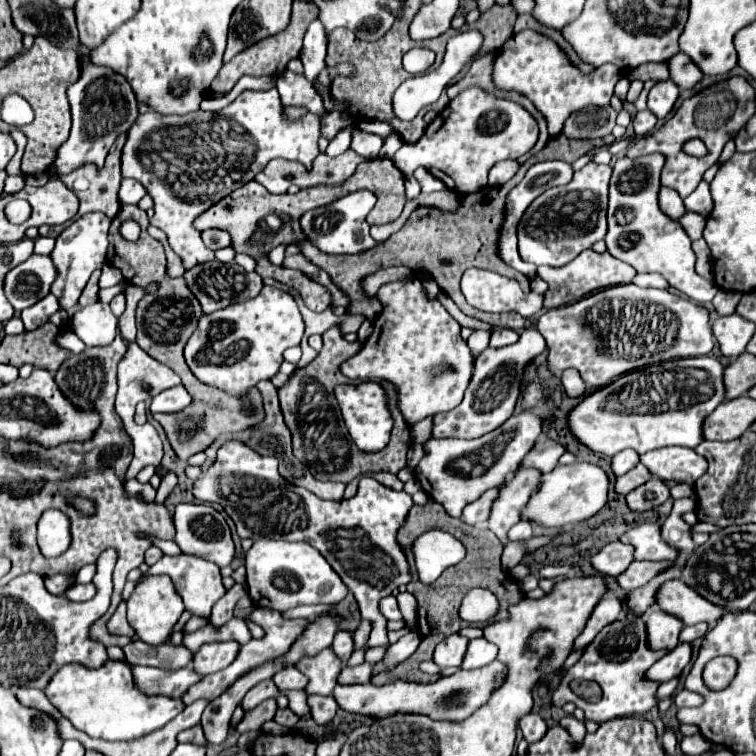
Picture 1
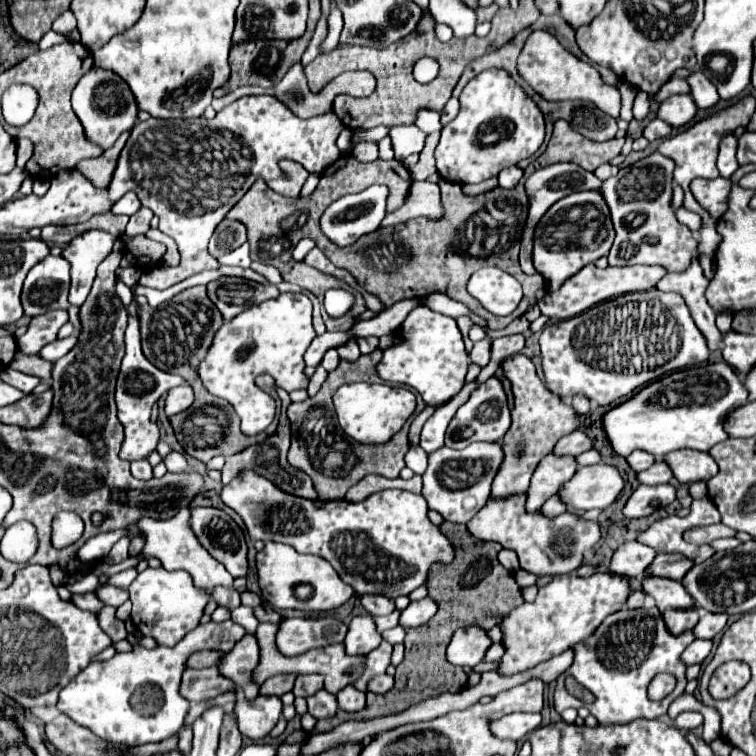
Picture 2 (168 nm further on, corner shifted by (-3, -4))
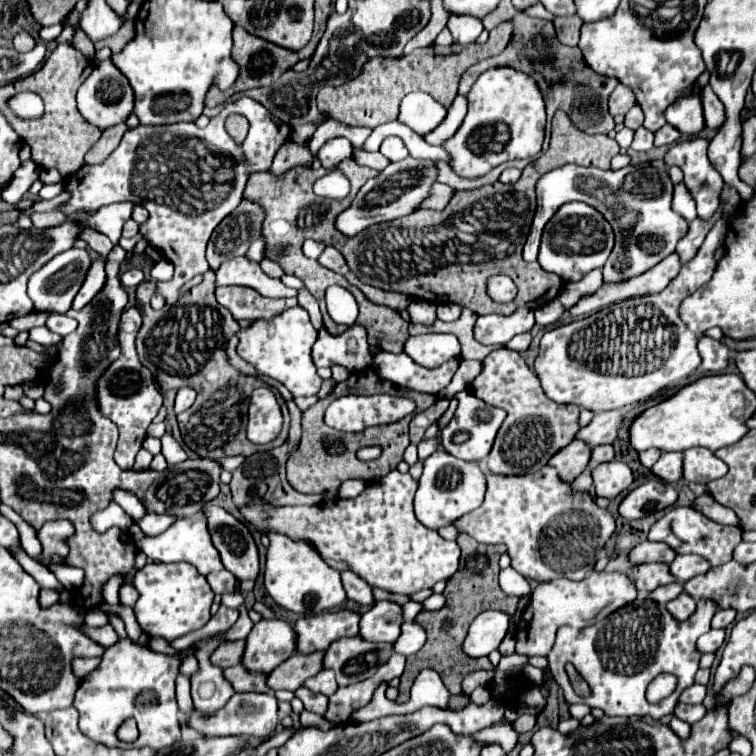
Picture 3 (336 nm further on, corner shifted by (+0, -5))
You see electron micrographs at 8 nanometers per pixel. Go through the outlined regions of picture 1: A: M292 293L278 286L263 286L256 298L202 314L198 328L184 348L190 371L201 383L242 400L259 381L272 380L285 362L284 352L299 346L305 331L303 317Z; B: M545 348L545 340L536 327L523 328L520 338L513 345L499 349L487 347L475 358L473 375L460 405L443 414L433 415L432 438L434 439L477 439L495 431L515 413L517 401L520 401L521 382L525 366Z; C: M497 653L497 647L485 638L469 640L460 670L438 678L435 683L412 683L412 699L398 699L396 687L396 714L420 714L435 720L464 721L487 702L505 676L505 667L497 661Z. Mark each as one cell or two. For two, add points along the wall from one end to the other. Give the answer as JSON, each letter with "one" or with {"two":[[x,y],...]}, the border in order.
{"A":"one","B":"one","C":{"two":[[496,660],[483,666],[461,669]]}}

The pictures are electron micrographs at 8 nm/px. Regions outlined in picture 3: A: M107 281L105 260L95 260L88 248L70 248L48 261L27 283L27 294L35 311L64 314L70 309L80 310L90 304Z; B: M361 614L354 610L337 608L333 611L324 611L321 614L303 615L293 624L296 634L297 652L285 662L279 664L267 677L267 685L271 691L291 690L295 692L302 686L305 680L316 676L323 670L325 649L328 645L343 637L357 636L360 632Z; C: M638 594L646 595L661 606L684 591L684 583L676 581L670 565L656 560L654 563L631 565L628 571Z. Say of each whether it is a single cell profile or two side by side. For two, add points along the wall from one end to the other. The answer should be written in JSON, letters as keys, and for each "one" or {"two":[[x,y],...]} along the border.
{"A":{"two":[[94,259],[88,267],[79,290],[73,297],[71,308]]},"B":{"two":[[297,651],[301,651],[304,654],[317,650],[324,651]]},"C":{"two":[[675,581],[659,585],[645,594]]}}

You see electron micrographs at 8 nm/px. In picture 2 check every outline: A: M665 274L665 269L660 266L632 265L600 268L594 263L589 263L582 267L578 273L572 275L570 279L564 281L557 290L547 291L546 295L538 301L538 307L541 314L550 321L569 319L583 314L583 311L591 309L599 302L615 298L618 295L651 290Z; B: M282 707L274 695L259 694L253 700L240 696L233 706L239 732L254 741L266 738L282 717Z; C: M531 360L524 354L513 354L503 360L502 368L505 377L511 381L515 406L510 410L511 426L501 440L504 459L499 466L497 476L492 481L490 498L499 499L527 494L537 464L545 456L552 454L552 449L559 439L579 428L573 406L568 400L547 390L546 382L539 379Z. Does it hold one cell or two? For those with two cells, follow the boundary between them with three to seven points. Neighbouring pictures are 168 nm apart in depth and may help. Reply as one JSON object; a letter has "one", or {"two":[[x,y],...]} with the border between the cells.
{"A":"one","B":"one","C":"one"}

